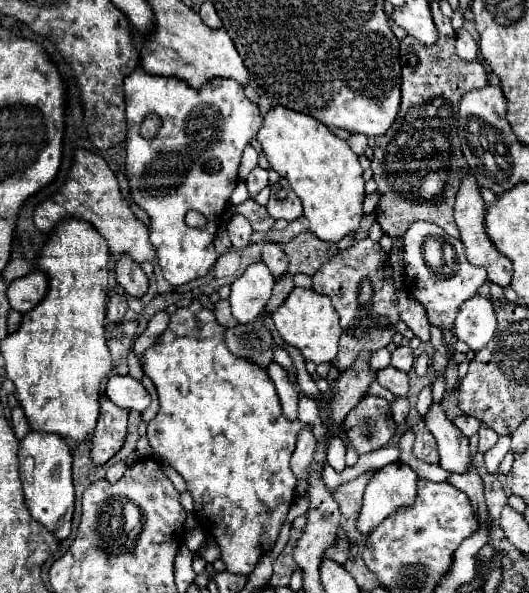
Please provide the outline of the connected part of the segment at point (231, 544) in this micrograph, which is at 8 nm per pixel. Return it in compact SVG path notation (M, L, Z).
M198 299L192 301L190 307L186 309L178 309L172 317L170 317L170 323L168 323L168 329L162 333L160 337L160 343L158 345L152 345L146 353L144 353L144 371L146 375L154 381L156 385L156 391L158 391L158 401L160 401L160 411L156 415L154 421L150 421L148 425L148 441L154 449L154 455L158 457L158 461L162 465L170 465L172 469L176 469L184 481L186 481L186 487L188 491L192 493L194 497L194 511L198 515L198 521L202 523L204 531L208 531L220 551L222 551L222 561L226 563L226 569L232 571L232 573L240 573L240 575L250 575L252 569L256 567L256 563L272 551L276 539L278 539L278 533L280 533L280 527L288 515L288 509L290 509L290 503L292 503L292 495L294 495L294 487L296 487L296 477L290 469L290 457L294 453L294 447L296 447L296 437L300 433L300 429L304 427L302 421L290 421L284 417L282 413L282 407L280 407L280 401L278 401L278 395L276 395L276 389L268 377L268 373L264 369L260 369L258 365L246 361L246 359L240 359L236 355L232 355L226 345L224 345L224 327L220 327L216 323L216 317L214 317L214 311L212 309L206 309Z

